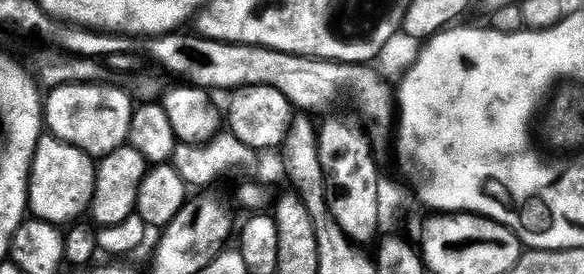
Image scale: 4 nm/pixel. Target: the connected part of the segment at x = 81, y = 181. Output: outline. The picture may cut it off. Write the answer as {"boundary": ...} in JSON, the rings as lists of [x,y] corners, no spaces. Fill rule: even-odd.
{"boundary":[[[52,135],[38,136],[37,145],[33,148],[33,159],[29,166],[29,176],[27,178],[27,209],[34,218],[62,223],[73,213],[73,208],[86,200],[87,194],[94,188],[93,185],[93,161],[90,154],[84,153],[79,147],[71,143],[61,141]]]}

